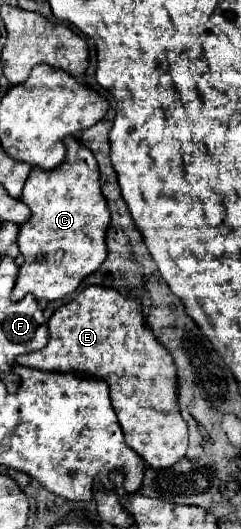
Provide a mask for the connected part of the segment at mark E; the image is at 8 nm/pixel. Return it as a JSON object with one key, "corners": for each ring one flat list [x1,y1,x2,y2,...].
{"corners":[[88,287,74,301,56,309,56,313,48,321,50,339,44,349,18,355,16,363,32,369,44,371,82,371,104,379,110,385,112,407,116,409,118,423,124,431,126,445,134,449,152,469,166,469,178,463,188,449,188,427,180,415,176,403,176,367,172,357,164,351,164,347,156,341,150,329,146,329,140,303,134,297,126,297,108,287]]}

